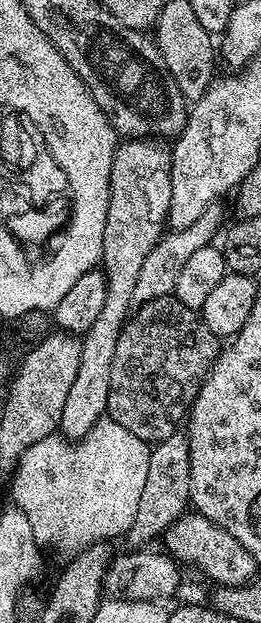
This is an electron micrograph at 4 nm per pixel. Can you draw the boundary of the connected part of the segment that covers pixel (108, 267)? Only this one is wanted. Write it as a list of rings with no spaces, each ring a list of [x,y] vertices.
[[[161,138],[126,139],[118,143],[117,153],[113,155],[100,262],[107,282],[107,299],[103,301],[103,311],[95,318],[91,330],[80,337],[79,371],[67,394],[59,429],[60,435],[70,442],[83,439],[106,415],[107,394],[111,390],[111,362],[115,362],[119,334],[125,329],[125,321],[134,307],[139,266],[143,266],[147,254],[151,254],[167,228],[171,206],[170,170],[171,148]]]

